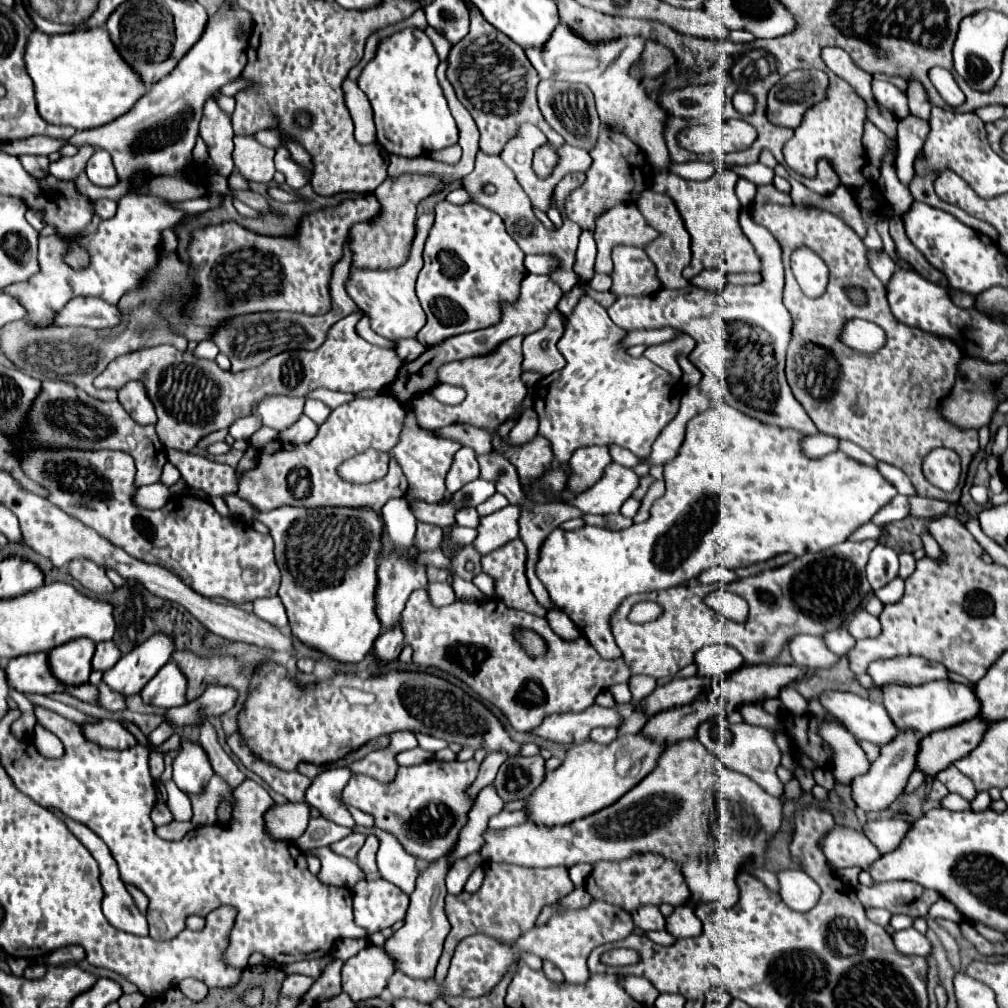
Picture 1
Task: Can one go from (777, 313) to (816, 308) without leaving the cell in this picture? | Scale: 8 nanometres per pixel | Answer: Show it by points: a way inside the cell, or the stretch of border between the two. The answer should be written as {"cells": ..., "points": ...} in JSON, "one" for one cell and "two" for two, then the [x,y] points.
{"cells":"two","points":[[783,295],[784,305],[793,319],[792,340],[787,350],[785,362],[785,374],[792,392]]}

